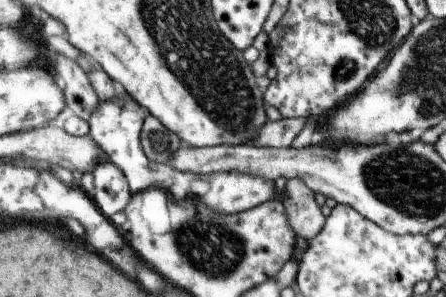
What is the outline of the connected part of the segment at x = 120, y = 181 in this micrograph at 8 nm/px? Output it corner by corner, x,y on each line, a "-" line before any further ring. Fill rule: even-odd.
104,159
91,172
94,180
92,201
110,220
113,214
123,211
131,194
124,173
114,163

